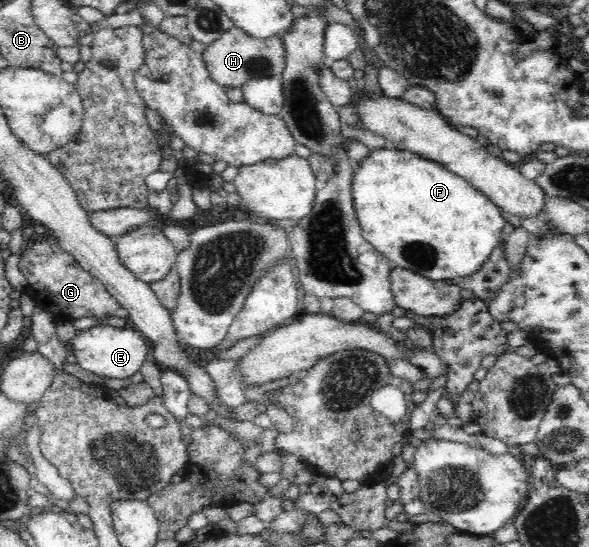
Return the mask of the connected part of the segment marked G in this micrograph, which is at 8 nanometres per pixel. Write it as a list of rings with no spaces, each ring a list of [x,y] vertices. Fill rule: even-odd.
[[[49,237],[42,242],[23,240],[20,252],[19,268],[27,279],[27,291],[35,304],[44,307],[55,319],[74,321],[83,317],[96,317],[98,320],[116,317],[128,322],[126,309],[114,300],[102,282],[88,273],[70,254],[64,253],[55,240]]]

